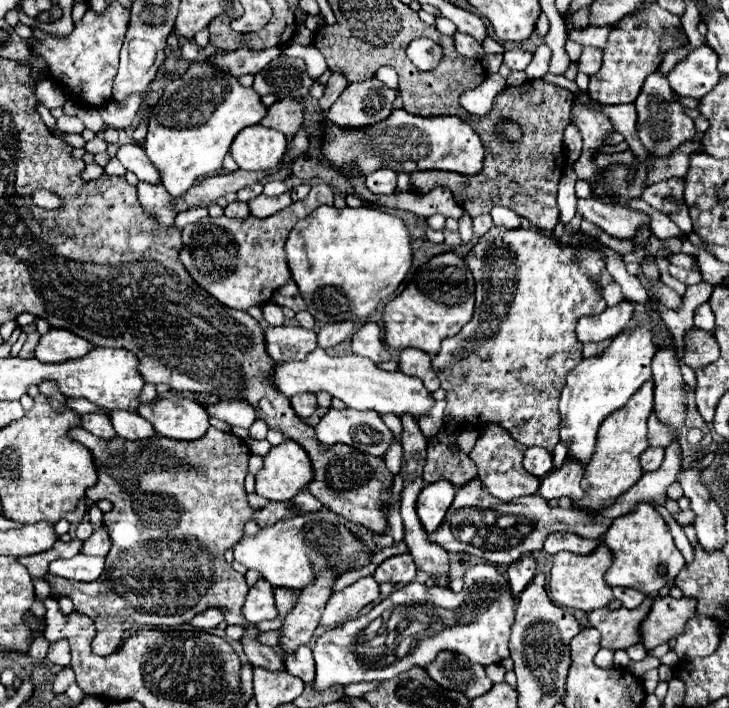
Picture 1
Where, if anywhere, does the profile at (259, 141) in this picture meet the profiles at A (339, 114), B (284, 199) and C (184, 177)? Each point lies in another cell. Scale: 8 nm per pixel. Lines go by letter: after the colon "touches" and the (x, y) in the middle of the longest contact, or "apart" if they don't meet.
A: apart
B: apart
C: touches (240, 131)

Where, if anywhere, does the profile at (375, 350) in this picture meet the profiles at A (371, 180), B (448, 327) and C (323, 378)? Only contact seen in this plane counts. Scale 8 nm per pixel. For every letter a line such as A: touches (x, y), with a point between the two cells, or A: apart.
A: apart
B: touches (382, 337)
C: touches (363, 357)

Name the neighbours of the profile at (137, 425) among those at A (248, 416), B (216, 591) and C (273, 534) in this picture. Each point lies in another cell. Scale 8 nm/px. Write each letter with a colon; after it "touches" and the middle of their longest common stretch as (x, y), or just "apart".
A: apart
B: touches (141, 439)
C: apart

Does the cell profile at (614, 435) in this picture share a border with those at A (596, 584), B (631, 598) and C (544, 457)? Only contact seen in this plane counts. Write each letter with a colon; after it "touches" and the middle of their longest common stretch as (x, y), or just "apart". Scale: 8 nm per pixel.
A: apart
B: apart
C: apart

